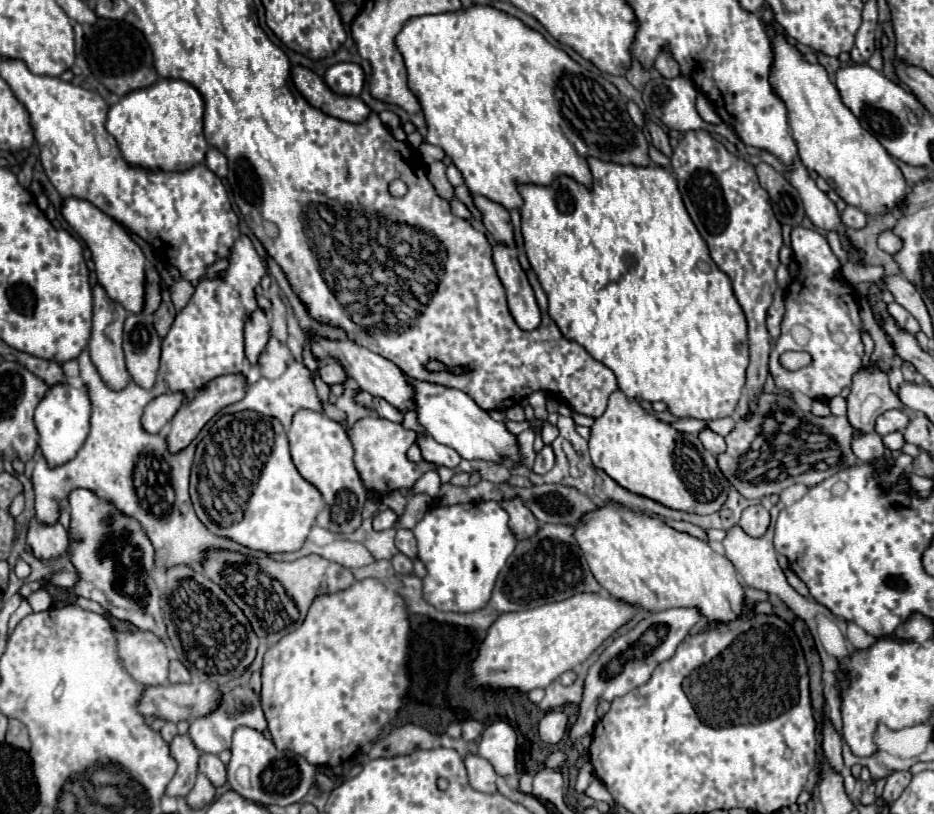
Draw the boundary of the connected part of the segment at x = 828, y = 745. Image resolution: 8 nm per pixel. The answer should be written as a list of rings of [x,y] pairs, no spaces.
[[[830,721],[824,725],[824,741],[822,741],[822,749],[824,749],[824,757],[826,757],[826,763],[832,771],[836,773],[842,773],[842,741],[838,737],[838,733],[832,729]]]

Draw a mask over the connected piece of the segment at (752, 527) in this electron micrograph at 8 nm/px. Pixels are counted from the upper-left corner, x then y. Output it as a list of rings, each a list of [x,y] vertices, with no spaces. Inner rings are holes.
[[[752,505],[748,509],[742,511],[742,517],[740,517],[740,527],[752,535],[752,537],[762,537],[768,529],[768,523],[770,523],[770,513],[764,505]]]

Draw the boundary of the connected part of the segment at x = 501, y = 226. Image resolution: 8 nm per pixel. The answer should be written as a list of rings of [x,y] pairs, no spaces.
[[[472,195],[472,201],[474,205],[478,207],[478,211],[482,213],[482,223],[484,227],[492,233],[492,237],[500,243],[508,243],[508,245],[514,245],[514,237],[512,237],[512,225],[510,225],[510,215],[508,211],[490,201],[488,197],[484,195]]]

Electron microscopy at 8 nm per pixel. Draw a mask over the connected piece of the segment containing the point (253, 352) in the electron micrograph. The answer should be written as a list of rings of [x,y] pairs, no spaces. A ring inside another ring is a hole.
[[[256,309],[244,327],[244,339],[246,339],[246,357],[250,363],[258,361],[258,355],[264,351],[268,343],[270,333],[270,319],[262,309]]]

